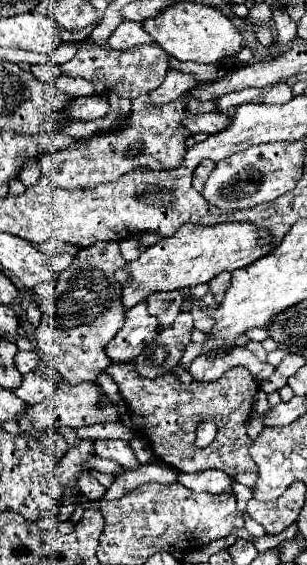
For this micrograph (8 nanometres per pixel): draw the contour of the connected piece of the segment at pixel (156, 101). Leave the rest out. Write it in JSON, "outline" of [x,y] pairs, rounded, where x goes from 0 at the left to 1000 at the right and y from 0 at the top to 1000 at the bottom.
{"outline":[[[550,126],[537,133],[537,143],[485,165],[485,182],[492,186],[537,186],[537,182],[557,182],[570,175],[583,175],[609,158],[635,154],[635,140],[622,140],[622,133],[596,133],[596,129],[570,129],[570,126]]]}

